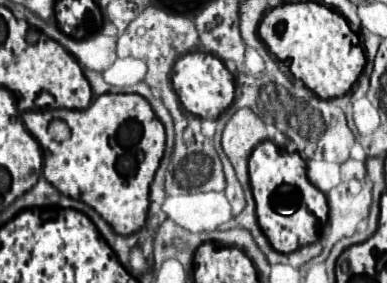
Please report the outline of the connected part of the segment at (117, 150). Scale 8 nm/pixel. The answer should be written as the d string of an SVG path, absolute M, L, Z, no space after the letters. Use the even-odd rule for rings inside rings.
M100 95L96 97L90 107L86 109L56 109L56 111L26 111L22 113L22 121L30 135L40 143L42 155L44 155L44 167L42 175L48 183L52 183L62 195L80 199L86 205L90 205L94 211L100 213L100 217L112 227L118 235L132 235L136 233L144 221L148 211L148 187L154 179L154 173L160 165L162 153L164 153L164 127L156 119L152 107L148 101L140 95ZM54 119L60 119L68 125L70 137L66 141L56 141L50 137L48 127Z

